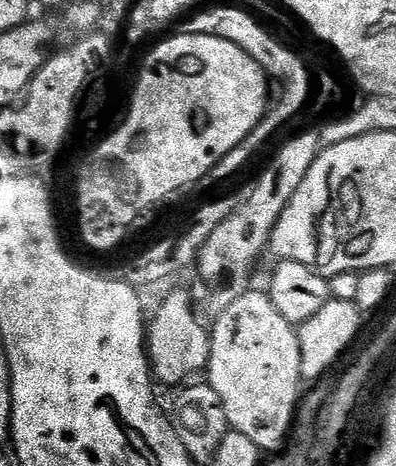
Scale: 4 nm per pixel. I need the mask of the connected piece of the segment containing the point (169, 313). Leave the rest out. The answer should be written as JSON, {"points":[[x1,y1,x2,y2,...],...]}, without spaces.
{"points":[[170,295,162,303,162,308,148,323,148,358,152,375,159,384,187,382,189,375,205,372,206,362,210,356,210,337,207,328,198,324,194,311,186,299]]}

